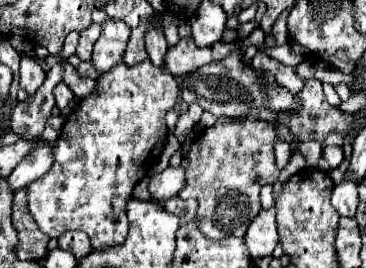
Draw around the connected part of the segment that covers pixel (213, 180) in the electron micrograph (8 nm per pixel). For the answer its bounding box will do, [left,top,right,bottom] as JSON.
[178,120,280,240]

